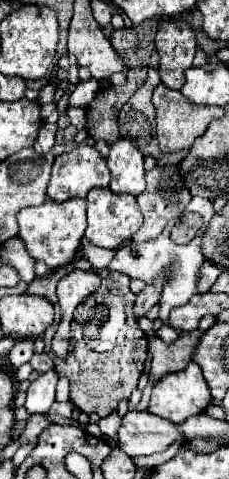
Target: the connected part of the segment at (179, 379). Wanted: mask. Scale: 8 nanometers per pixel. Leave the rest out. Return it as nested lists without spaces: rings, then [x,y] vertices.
[[[191,362],[185,370],[171,372],[169,376],[157,380],[147,410],[155,416],[181,424],[189,416],[201,414],[209,402],[211,394],[203,380],[201,368]]]

